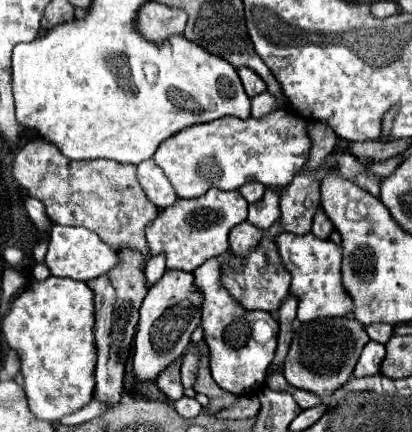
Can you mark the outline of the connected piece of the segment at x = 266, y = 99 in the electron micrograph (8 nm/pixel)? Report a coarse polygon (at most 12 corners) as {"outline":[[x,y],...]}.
{"outline":[[268,91],[252,99],[252,117],[278,109],[278,99]]}

